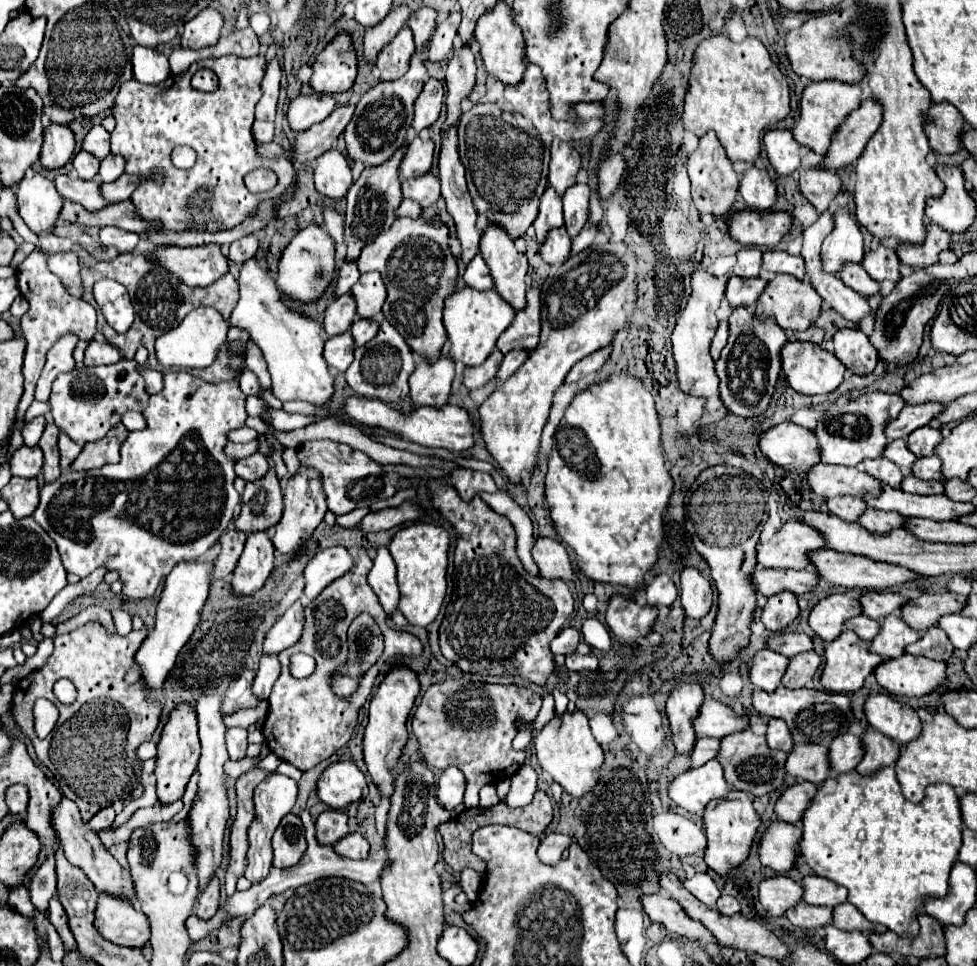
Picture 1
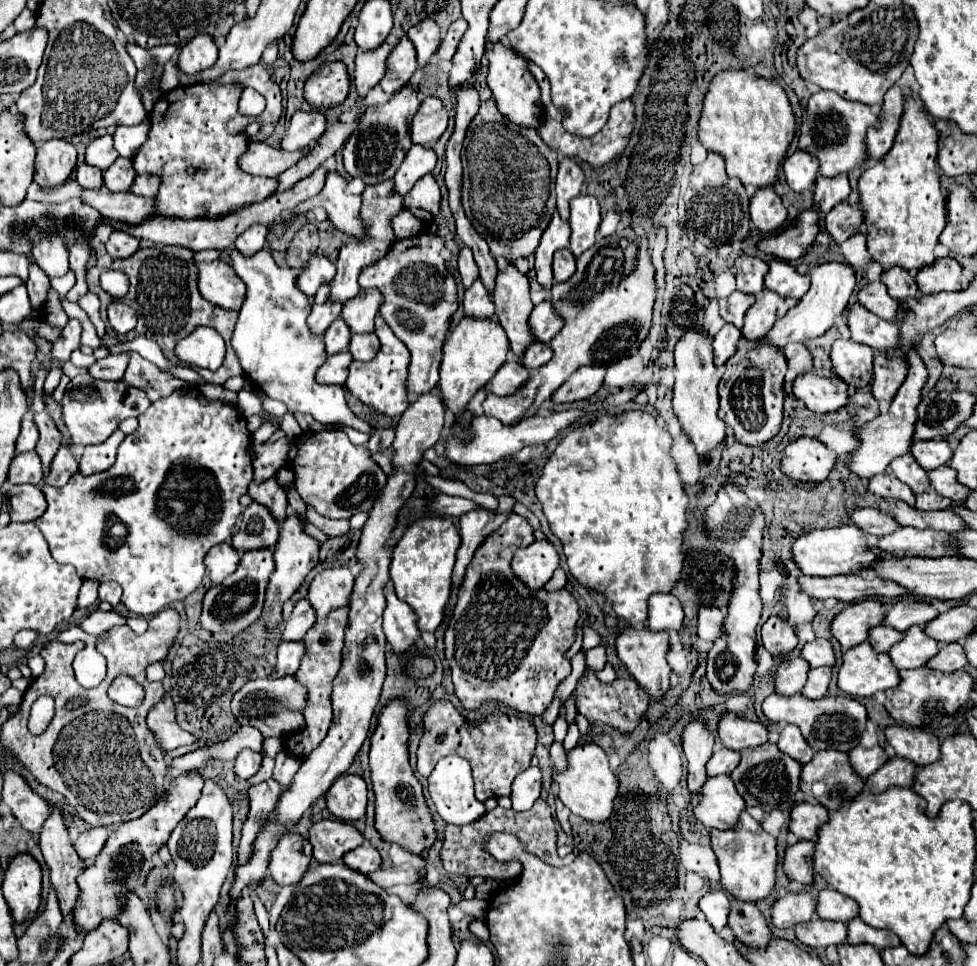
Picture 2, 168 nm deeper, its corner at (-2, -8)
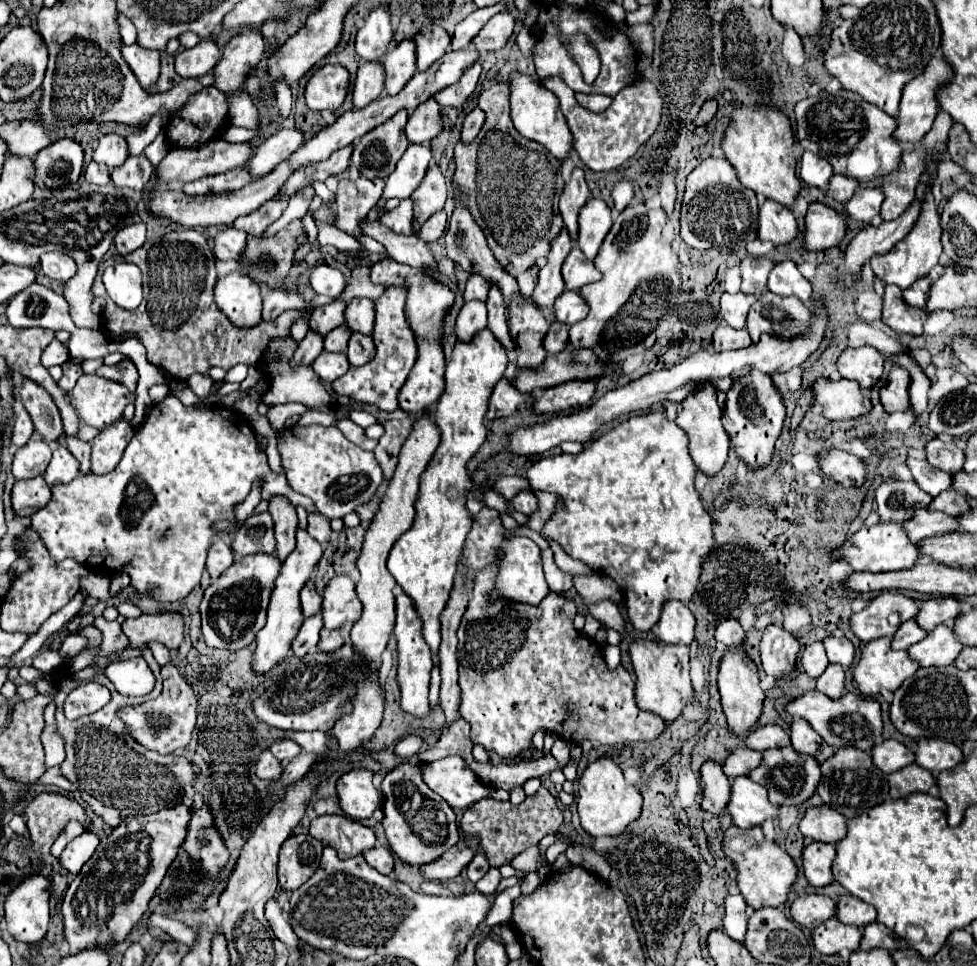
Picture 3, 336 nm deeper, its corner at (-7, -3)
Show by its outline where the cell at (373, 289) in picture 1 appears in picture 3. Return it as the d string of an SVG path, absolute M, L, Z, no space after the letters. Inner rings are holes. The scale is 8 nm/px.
M352 299L344 311L344 317L352 331L370 335L374 327L374 303L370 299Z

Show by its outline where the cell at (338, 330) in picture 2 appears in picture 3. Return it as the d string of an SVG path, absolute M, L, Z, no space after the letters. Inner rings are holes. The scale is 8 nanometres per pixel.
M340 325L336 329L332 329L326 337L324 337L324 349L330 351L330 353L336 353L336 351L346 351L346 345L348 345L348 339L350 339L352 331L348 329L348 325Z

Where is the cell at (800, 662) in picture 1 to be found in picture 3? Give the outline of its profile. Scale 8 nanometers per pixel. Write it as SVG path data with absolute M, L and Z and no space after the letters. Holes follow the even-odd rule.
M830 665L820 677L818 677L818 691L828 695L830 699L838 699L844 695L844 681L846 673L840 665Z

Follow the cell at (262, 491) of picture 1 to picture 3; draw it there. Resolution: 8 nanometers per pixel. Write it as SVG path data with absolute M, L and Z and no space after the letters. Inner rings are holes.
M270 513L252 515L246 519L242 529L232 539L232 549L238 555L254 555L254 553L274 553L274 525Z

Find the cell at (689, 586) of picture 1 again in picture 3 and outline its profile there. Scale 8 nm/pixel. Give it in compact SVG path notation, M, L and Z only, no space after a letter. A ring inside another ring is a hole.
M726 619L716 627L716 641L724 643L726 647L738 647L746 641L746 633L736 619Z

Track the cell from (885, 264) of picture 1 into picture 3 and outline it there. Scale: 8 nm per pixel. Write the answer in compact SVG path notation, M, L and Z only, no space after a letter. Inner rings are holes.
M930 277L918 279L910 289L902 291L906 303L924 309L924 305L926 305L926 297L928 297L928 291L930 291L930 285L932 285L932 279L930 279Z

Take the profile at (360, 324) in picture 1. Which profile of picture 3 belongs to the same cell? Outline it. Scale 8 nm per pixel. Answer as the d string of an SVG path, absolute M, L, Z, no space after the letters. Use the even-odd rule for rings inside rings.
M352 333L350 341L348 341L348 361L350 367L362 367L366 363L370 363L374 359L374 341L370 339L370 335L362 335L362 333Z

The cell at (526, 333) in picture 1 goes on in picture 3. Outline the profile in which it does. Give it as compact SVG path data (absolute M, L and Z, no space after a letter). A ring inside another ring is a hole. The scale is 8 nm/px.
M564 291L556 303L556 319L566 323L566 325L574 325L576 321L582 321L588 313L588 305L584 301L584 297L580 293L572 293L572 291Z

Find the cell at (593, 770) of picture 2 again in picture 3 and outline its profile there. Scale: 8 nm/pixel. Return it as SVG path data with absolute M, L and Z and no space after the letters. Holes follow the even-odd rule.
M604 757L586 767L578 781L578 813L580 813L580 823L582 829L592 835L592 837L616 837L626 831L626 827L640 817L640 807L642 807L642 795L640 791L626 783L620 767Z

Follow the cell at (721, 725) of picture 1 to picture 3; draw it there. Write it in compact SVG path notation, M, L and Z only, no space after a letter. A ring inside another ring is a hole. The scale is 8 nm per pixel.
M764 725L754 729L746 737L746 745L754 751L766 751L766 749L778 749L778 747L788 747L790 737L780 725Z

